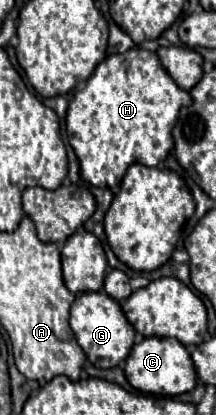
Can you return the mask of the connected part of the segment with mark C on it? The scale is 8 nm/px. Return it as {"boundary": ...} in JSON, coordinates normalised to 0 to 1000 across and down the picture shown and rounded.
{"boundary":[[[671,814],[662,824],[625,829],[606,853],[579,867],[579,911],[597,925],[671,949],[745,949],[755,954],[819,954],[847,945],[884,945],[912,925],[903,882],[866,848],[866,839],[810,814]]]}

